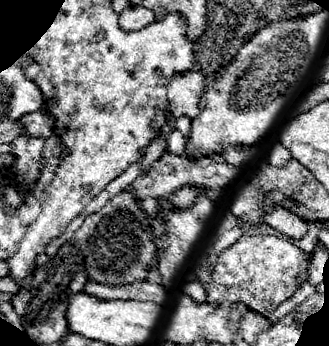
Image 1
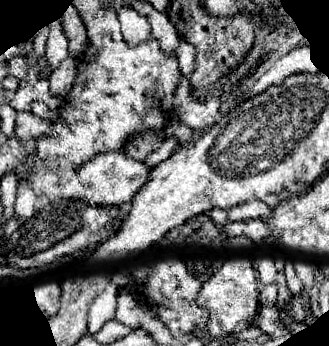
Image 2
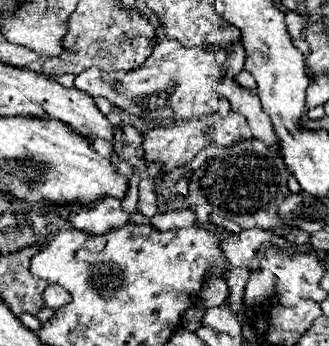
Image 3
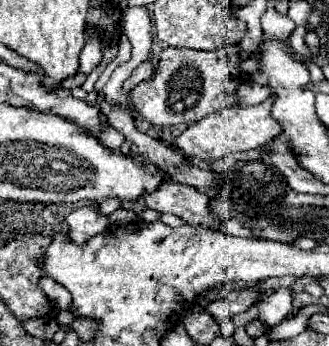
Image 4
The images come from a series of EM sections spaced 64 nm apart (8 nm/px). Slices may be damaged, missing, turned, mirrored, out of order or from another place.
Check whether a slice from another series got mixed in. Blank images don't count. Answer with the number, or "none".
none

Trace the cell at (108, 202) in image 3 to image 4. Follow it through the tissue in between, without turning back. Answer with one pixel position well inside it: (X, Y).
(84, 223)

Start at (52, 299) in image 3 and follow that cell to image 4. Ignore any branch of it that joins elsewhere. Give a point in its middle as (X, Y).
(63, 299)

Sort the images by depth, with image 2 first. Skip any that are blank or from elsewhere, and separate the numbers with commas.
2, 4, 1, 3

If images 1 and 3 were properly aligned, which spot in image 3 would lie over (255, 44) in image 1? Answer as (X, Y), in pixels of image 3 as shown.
(20, 196)

